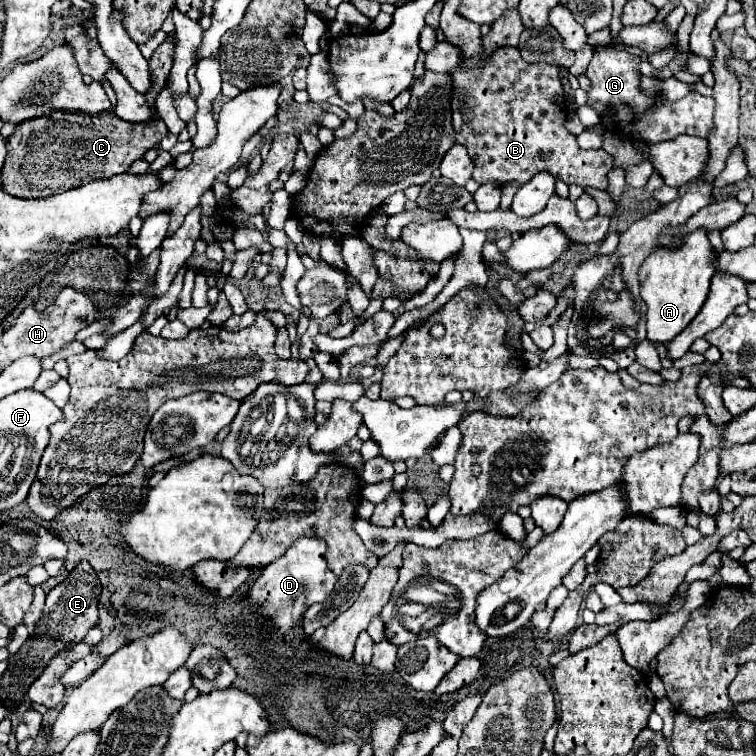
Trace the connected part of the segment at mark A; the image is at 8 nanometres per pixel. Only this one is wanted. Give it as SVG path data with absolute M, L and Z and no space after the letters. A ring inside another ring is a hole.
M702 228L688 234L684 238L684 246L676 250L658 248L654 254L650 254L644 260L642 270L638 270L638 280L640 280L640 296L648 308L646 338L650 342L666 344L674 340L700 312L710 290L710 280L714 276L714 260L716 260L716 252L708 242L706 230Z

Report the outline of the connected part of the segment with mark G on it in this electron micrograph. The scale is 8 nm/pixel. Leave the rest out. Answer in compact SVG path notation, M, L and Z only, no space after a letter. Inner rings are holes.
M612 46L596 48L594 56L590 60L586 76L592 80L590 94L590 106L600 116L614 116L618 130L626 136L640 136L640 142L646 146L672 140L680 134L692 134L706 138L712 128L712 116L714 116L714 100L700 96L698 92L688 92L678 102L664 102L662 96L646 96L640 92L640 58L630 56L624 50L616 50Z

